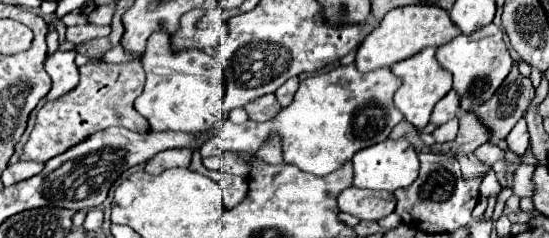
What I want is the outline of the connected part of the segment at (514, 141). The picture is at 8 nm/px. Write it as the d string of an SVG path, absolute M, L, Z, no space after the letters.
M521 118L506 138L508 149L522 156L529 145L529 133L527 123Z

